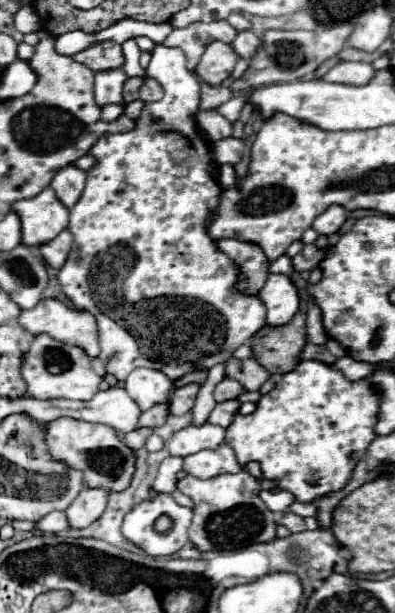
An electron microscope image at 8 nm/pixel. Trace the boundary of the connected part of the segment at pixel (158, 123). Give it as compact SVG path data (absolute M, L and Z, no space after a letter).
M157 44L153 48L153 58L147 66L147 76L155 78L163 90L165 96L157 102L149 102L143 106L141 116L135 120L133 130L129 132L119 132L119 134L103 134L97 144L91 148L91 156L95 158L95 166L91 170L87 170L87 182L85 182L85 190L79 198L79 202L71 208L71 220L69 220L69 232L73 234L73 250L65 262L65 266L59 270L59 282L63 292L71 298L73 306L77 310L87 310L97 318L97 326L99 326L99 346L101 346L101 354L99 360L103 362L105 370L109 374L113 374L117 380L125 380L135 368L155 368L161 370L165 376L169 376L171 380L179 380L185 374L191 374L197 364L203 364L207 358L213 356L213 360L219 354L219 364L227 362L233 352L241 346L247 344L249 338L265 326L265 316L267 316L267 308L261 302L261 298L257 294L243 294L237 290L237 282L241 278L241 270L239 266L227 256L223 254L217 244L215 238L211 238L209 234L209 226L213 222L213 214L219 210L219 198L223 192L223 186L217 182L215 178L215 170L217 170L217 162L215 162L215 152L213 152L213 142L209 142L207 138L203 138L203 134L199 132L195 114L199 112L199 82L197 76L193 72L187 70L185 66L185 54L179 48L167 48L163 44Z

